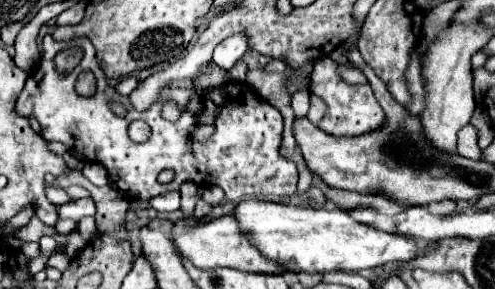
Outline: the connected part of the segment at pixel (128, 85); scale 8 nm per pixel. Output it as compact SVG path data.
M127 76L127 78L119 80L119 84L115 86L115 90L117 90L119 94L123 94L123 96L129 96L137 86L139 86L139 80L133 78L133 76Z

